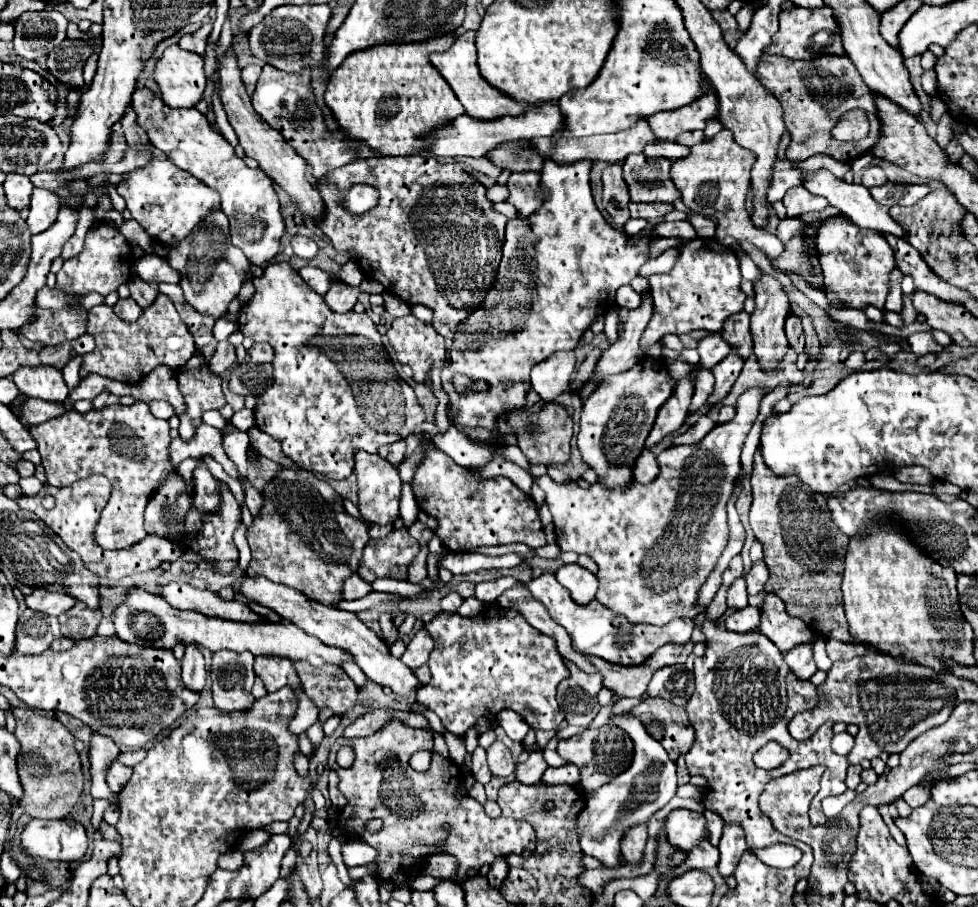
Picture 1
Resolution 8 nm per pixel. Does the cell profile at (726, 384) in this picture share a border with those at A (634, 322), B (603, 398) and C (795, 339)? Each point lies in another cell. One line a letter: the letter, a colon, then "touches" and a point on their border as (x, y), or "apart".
A: apart
B: apart
C: apart

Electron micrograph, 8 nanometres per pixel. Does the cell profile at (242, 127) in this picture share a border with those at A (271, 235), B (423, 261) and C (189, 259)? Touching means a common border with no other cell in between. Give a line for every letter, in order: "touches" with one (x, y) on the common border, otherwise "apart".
A: touches (267, 175)
B: touches (322, 202)
C: apart

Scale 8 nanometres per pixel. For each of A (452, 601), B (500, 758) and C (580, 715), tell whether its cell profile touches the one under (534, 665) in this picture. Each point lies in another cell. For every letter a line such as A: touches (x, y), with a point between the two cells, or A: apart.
A: touches (449, 614)
B: apart
C: touches (557, 687)

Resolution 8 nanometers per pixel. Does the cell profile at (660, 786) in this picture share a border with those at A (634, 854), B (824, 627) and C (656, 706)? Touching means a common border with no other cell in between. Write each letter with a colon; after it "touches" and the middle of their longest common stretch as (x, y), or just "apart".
A: touches (627, 830)
B: apart
C: touches (653, 737)

